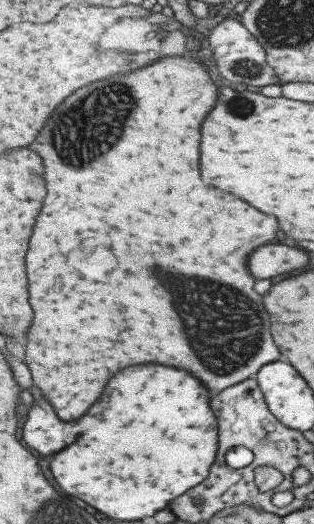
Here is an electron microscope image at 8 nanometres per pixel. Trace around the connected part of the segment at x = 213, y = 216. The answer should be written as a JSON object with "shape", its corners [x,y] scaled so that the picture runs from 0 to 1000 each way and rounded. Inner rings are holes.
{"shape":[[[529,107],[459,134],[248,172],[166,218],[166,233],[140,240],[140,256],[115,271],[115,286],[127,286],[146,313],[153,385],[140,385],[140,408],[115,424],[115,447],[89,477],[115,615],[89,645],[83,691],[115,733],[210,805],[261,798],[318,763],[344,737],[338,729],[414,695],[503,691],[567,698],[637,721],[662,744],[710,748],[818,719],[838,698],[898,683],[866,641],[860,599],[815,557],[815,531],[790,511],[796,485],[879,458],[892,427],[879,412],[854,412],[726,366],[656,355],[637,336],[637,244],[688,198],[688,164],[697,160],[675,155],[631,111]],[[682,378],[713,385],[599,385]],[[306,477],[350,481],[350,489],[325,496],[312,489],[248,489],[306,485]],[[478,618],[484,656],[471,664],[389,672],[306,668],[325,656],[382,653],[382,641],[350,637],[389,626],[459,630]],[[268,687],[318,687],[318,698],[344,702],[236,702],[236,710],[210,702],[261,698]]]}

